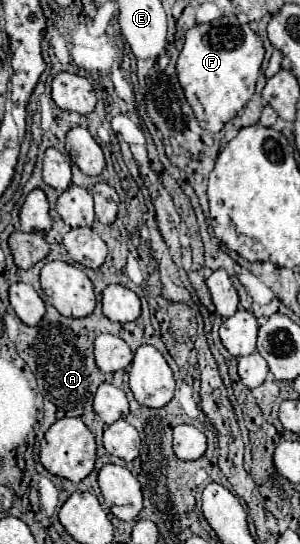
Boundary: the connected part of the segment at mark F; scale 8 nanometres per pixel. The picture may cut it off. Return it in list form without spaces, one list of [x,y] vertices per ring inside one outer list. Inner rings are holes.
[[[215,20],[209,24],[199,24],[187,30],[185,34],[185,44],[183,50],[179,54],[177,60],[177,80],[183,88],[183,94],[187,98],[187,102],[191,104],[199,126],[209,130],[209,132],[219,132],[231,118],[235,118],[245,104],[251,100],[253,92],[255,92],[255,82],[261,70],[261,62],[263,62],[263,44],[259,40],[259,36],[249,28],[249,24],[239,24],[237,20]]]

